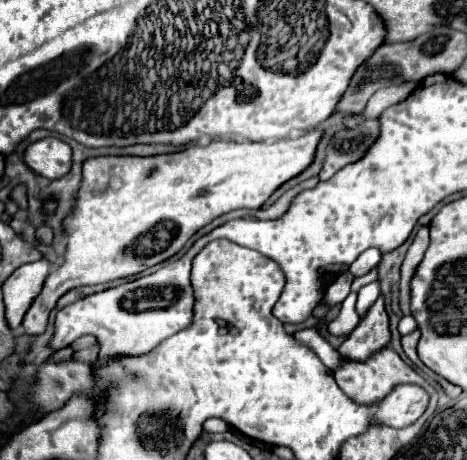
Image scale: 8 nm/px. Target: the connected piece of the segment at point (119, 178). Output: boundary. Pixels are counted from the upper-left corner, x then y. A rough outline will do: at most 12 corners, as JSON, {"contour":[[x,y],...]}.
{"contour":[[324,130],[96,156],[64,264],[24,316],[134,276],[214,218],[260,208]]}

